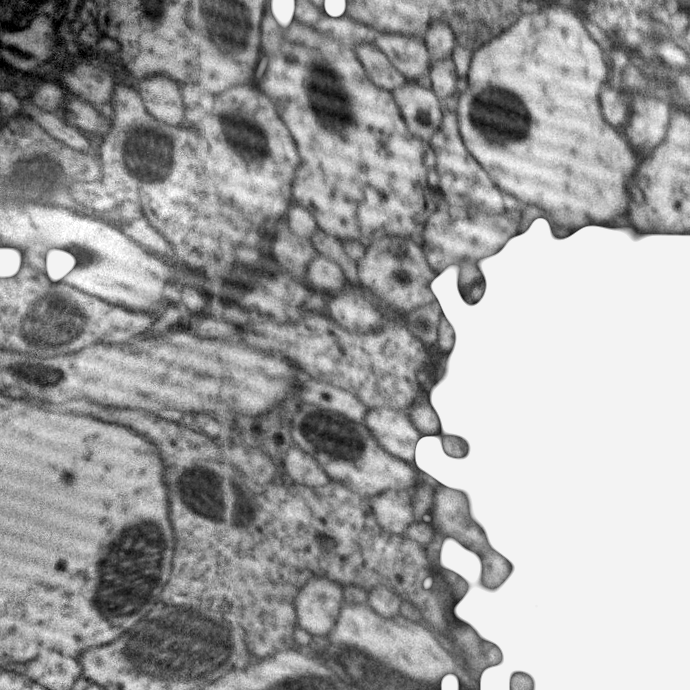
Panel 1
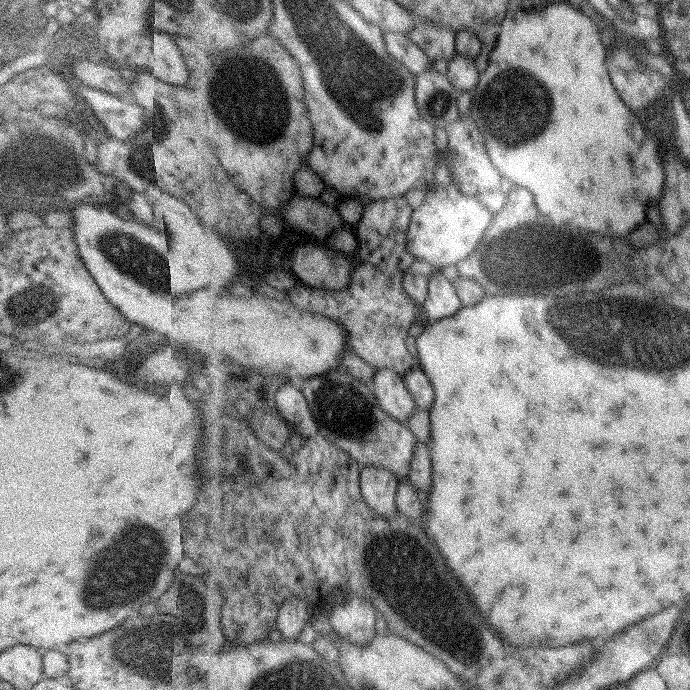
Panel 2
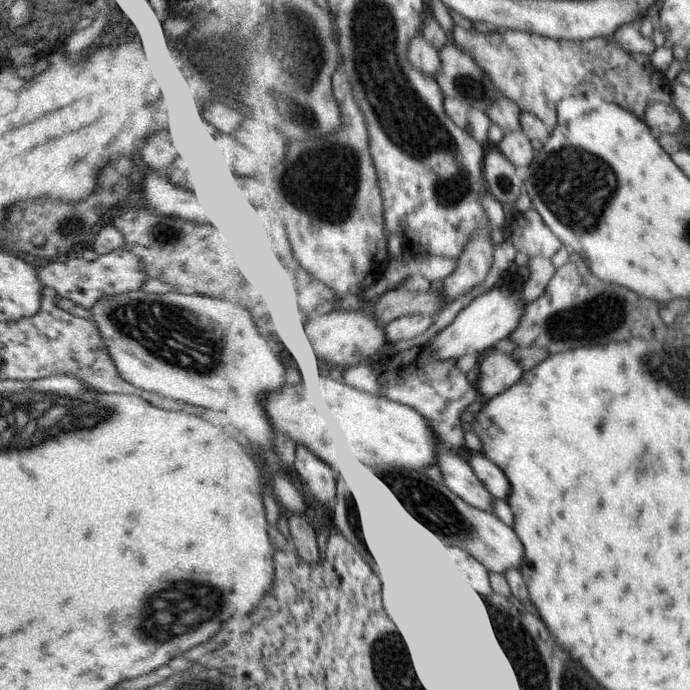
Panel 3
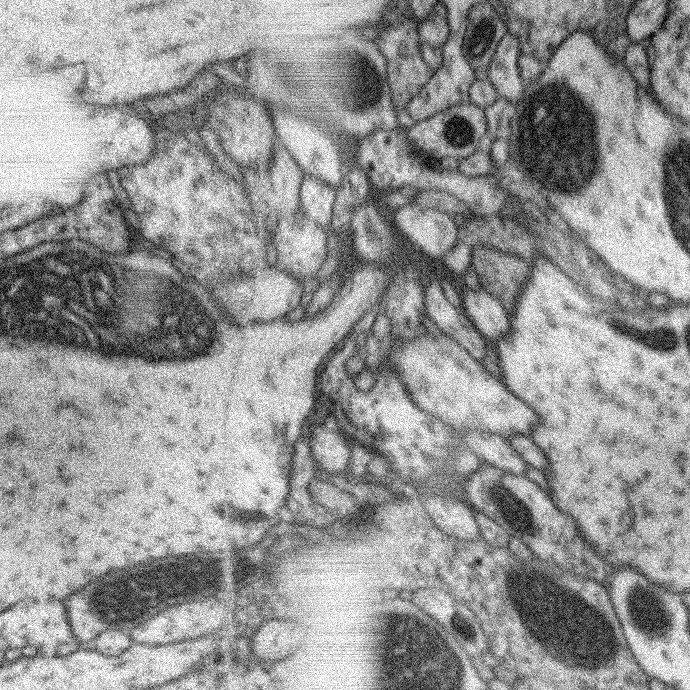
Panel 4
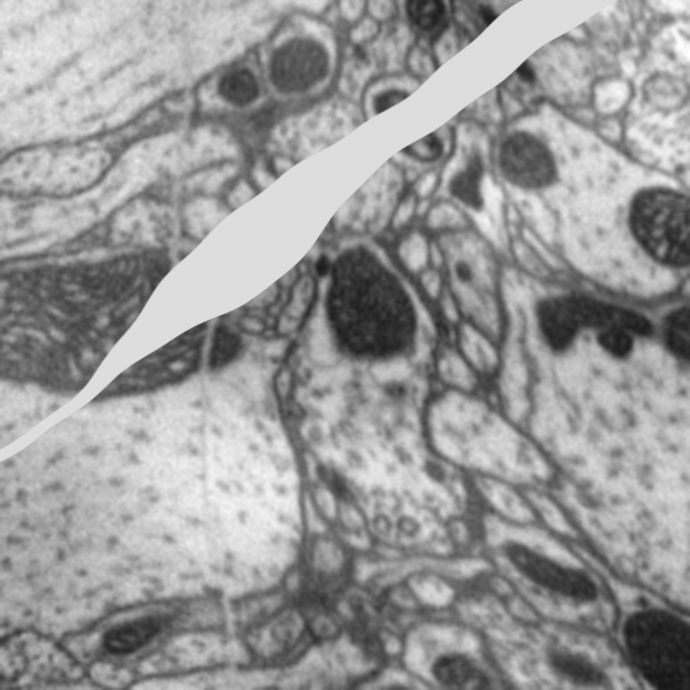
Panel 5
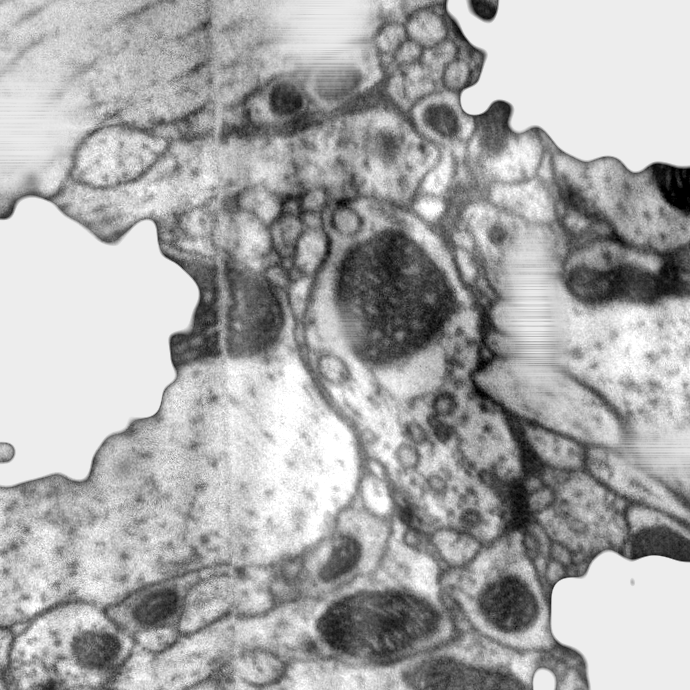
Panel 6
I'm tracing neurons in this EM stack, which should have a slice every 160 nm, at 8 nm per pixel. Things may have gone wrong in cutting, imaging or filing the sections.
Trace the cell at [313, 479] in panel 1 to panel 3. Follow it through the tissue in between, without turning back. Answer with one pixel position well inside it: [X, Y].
[316, 480]

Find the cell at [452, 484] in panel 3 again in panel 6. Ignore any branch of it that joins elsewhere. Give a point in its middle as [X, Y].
[554, 451]

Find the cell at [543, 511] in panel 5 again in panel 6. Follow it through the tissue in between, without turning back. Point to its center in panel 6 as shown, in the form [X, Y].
[615, 470]

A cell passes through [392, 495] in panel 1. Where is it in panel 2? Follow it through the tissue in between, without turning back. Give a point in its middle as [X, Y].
[379, 488]

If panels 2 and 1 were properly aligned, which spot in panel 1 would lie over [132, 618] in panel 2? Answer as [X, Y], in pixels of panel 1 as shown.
[163, 615]

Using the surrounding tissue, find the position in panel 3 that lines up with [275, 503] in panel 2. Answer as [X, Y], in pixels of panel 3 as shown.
[294, 595]

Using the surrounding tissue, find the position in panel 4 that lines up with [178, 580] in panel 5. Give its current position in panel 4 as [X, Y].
[191, 549]

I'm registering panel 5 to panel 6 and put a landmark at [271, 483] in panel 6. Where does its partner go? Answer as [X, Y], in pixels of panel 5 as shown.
[253, 519]

